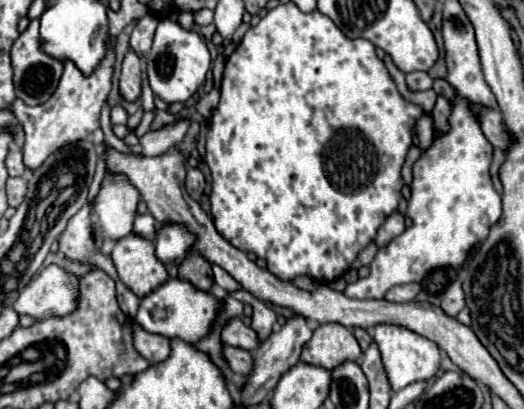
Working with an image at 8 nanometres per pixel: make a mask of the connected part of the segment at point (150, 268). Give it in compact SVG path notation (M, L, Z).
M135 233L119 239L111 257L121 283L139 299L155 291L169 277L163 263L155 259L153 243Z

